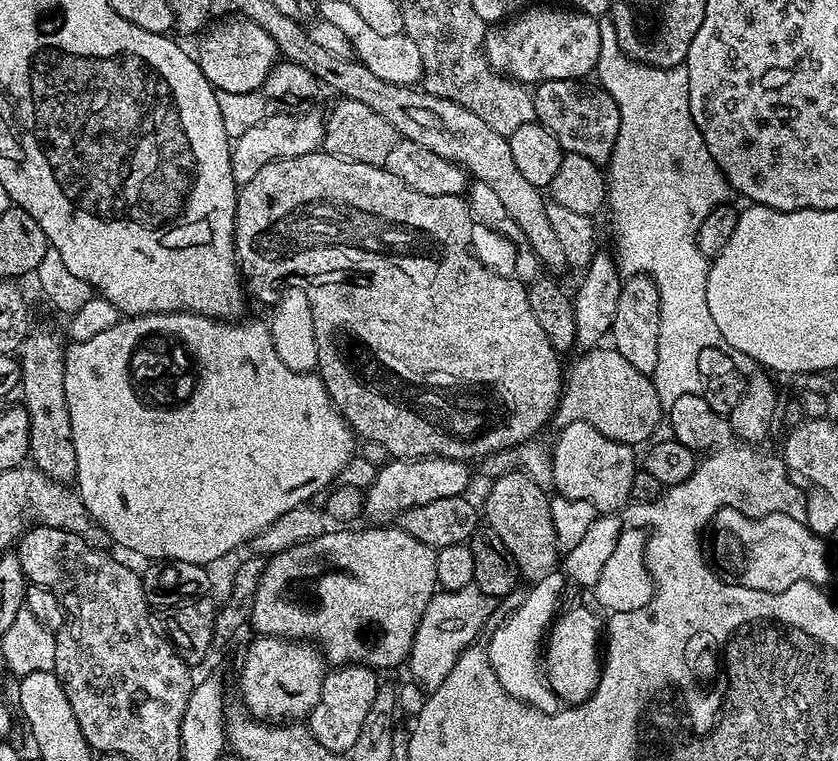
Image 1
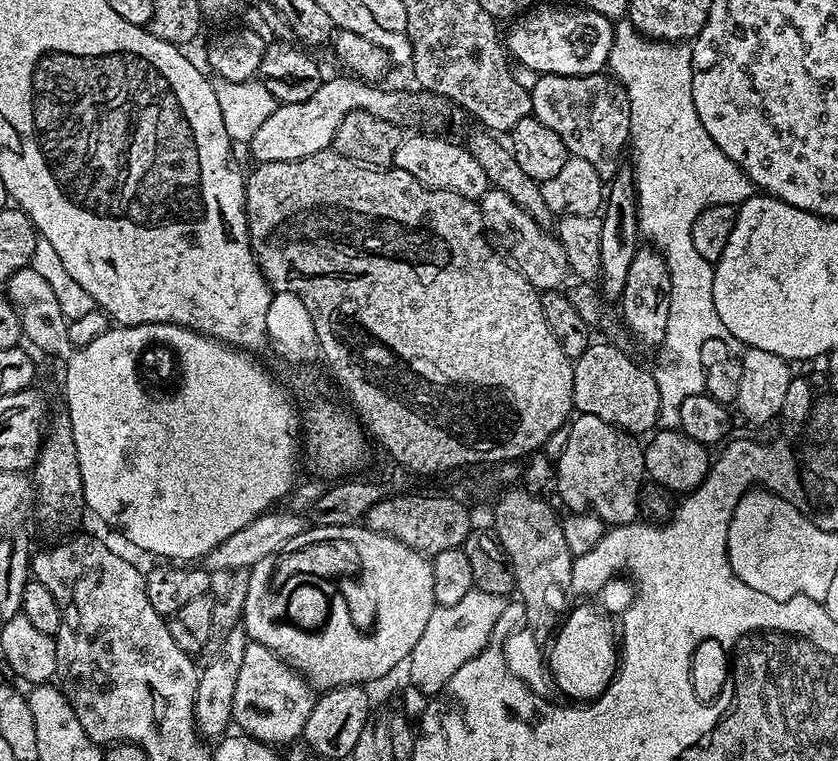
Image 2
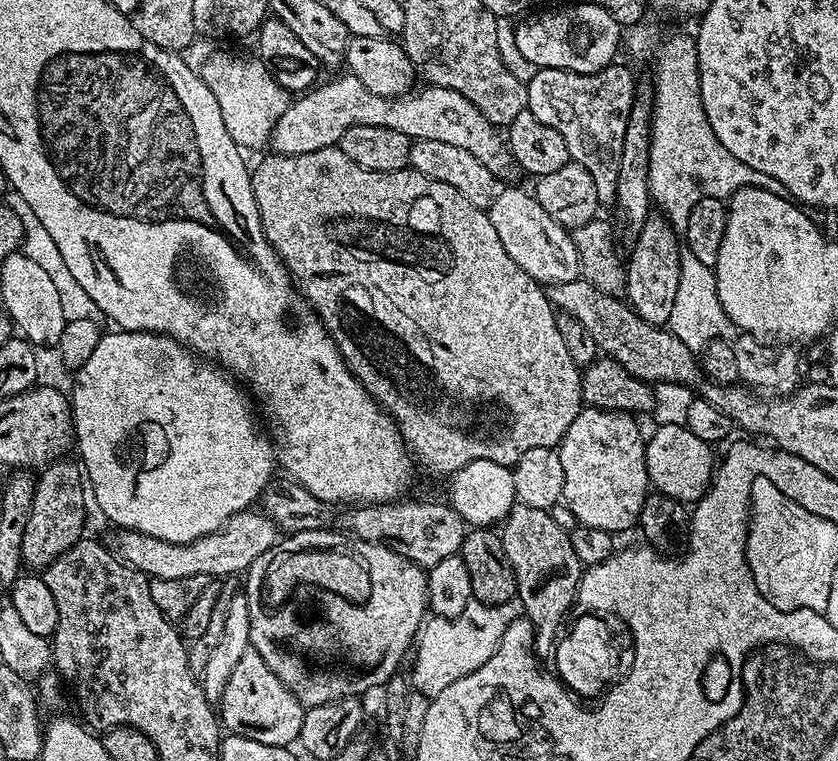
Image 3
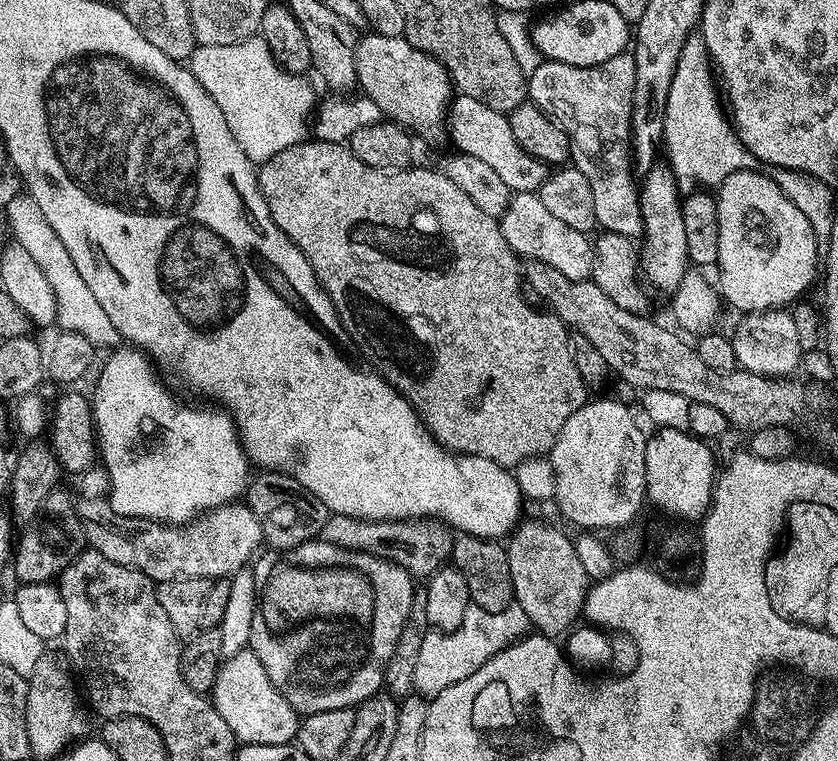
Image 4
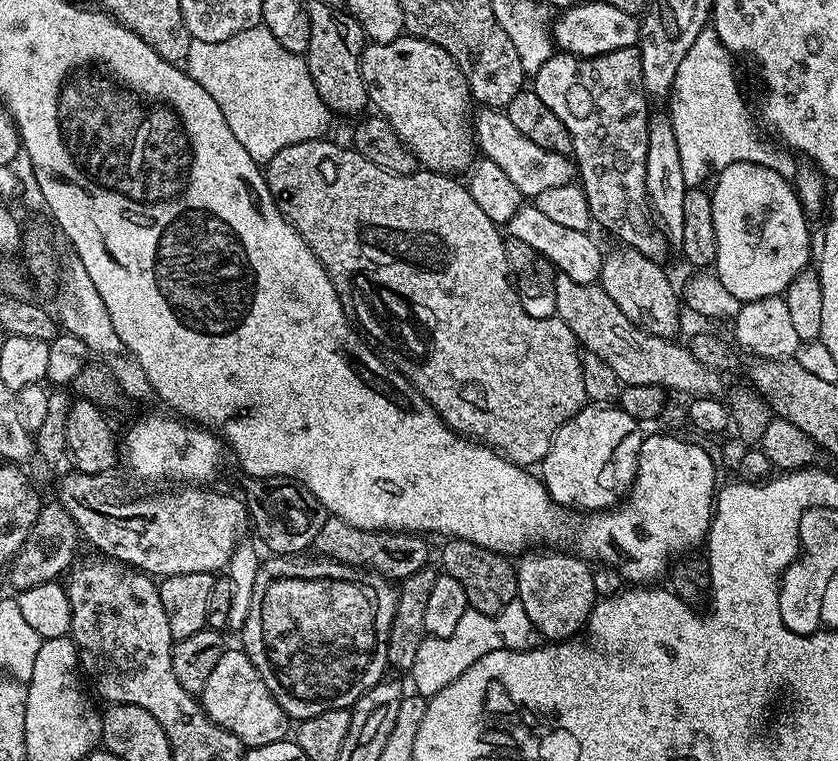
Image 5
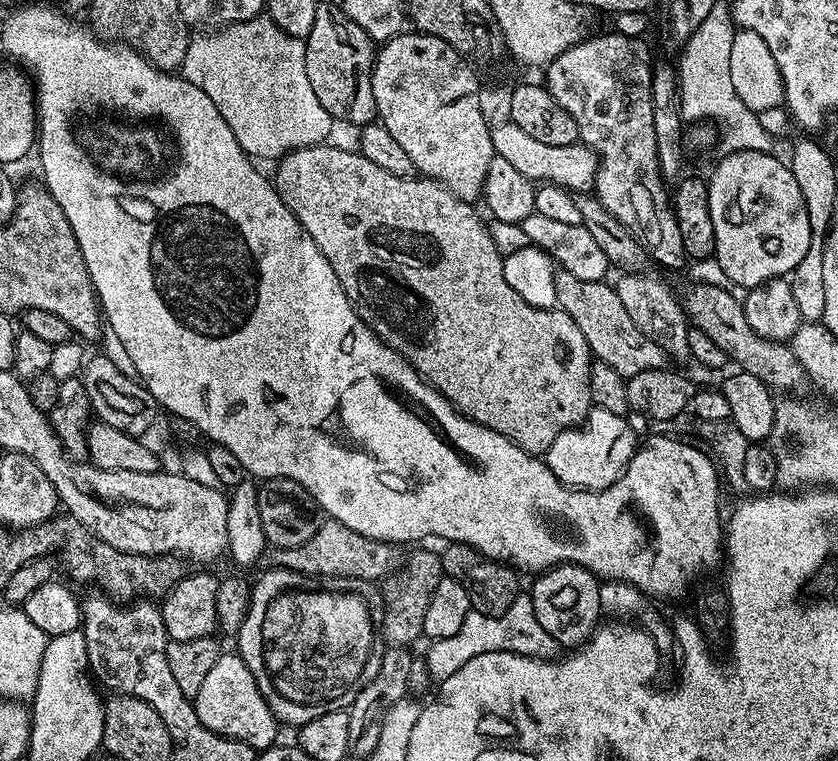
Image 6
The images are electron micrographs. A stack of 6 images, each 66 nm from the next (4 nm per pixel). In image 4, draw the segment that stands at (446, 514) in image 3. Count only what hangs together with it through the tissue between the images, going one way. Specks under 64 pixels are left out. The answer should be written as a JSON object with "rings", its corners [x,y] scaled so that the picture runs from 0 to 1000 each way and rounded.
{"rings":[[[393,677],[384,708],[418,725],[440,725],[468,741],[480,744],[489,756],[502,762],[516,756],[536,735],[542,708],[529,685],[516,679],[494,683],[433,683],[422,678]]]}

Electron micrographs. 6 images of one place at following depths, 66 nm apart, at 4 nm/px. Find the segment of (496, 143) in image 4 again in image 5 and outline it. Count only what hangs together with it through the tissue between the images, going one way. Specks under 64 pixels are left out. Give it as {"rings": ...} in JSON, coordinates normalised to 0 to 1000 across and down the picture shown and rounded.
{"rings":[[[574,141],[572,146],[561,158],[567,193],[576,209],[589,213],[607,230],[609,239],[618,244],[622,259],[638,260],[647,255],[647,250],[656,250],[656,244],[673,244],[689,235],[690,222],[674,201],[647,197],[647,192],[632,187],[632,181],[619,175],[613,160],[609,160],[605,146],[580,141]]]}

